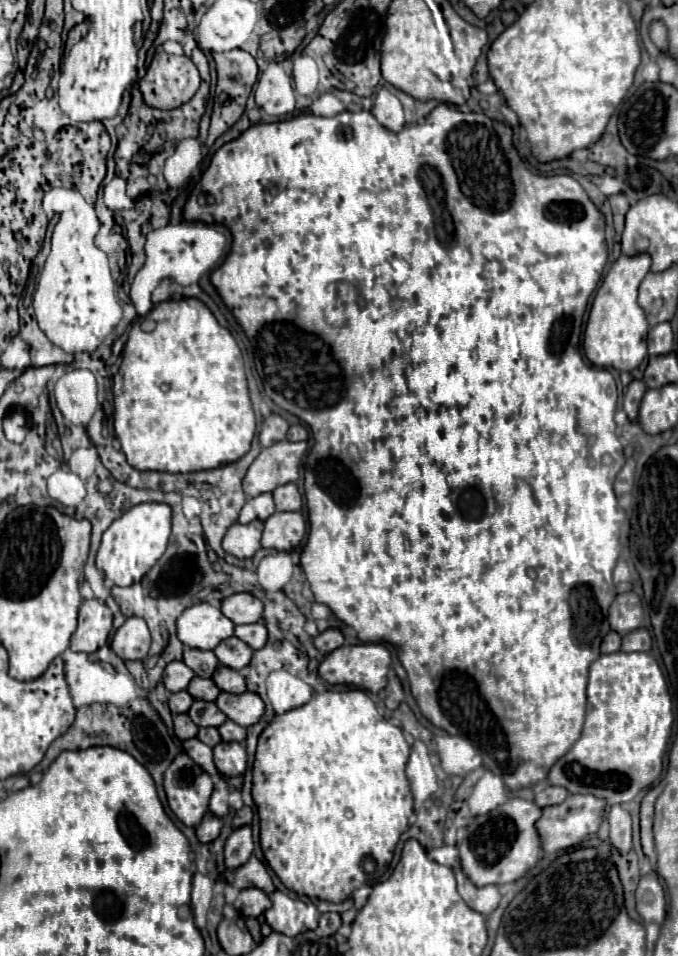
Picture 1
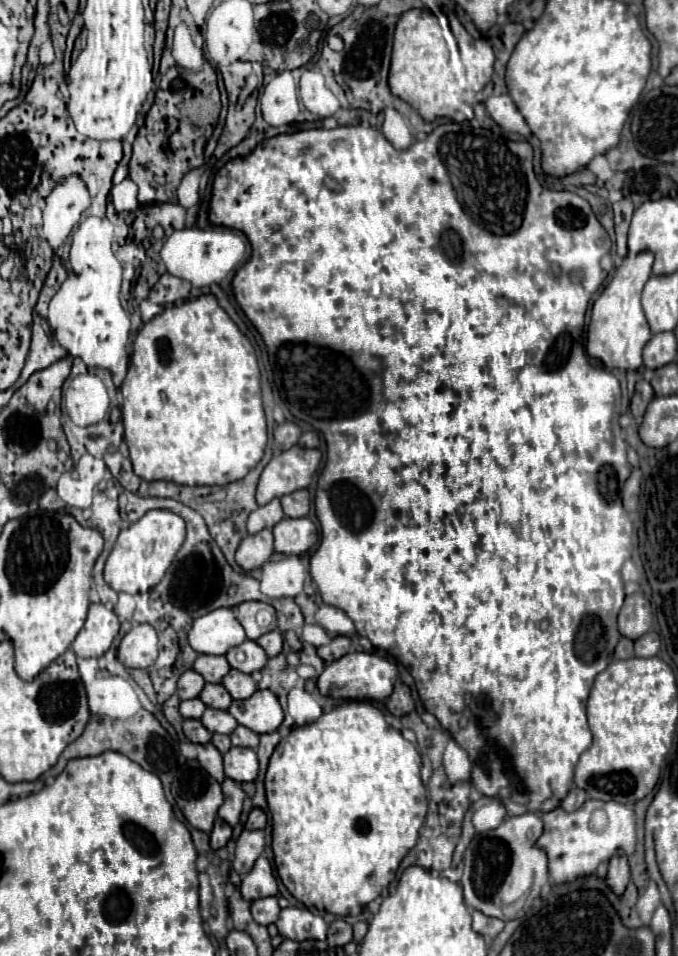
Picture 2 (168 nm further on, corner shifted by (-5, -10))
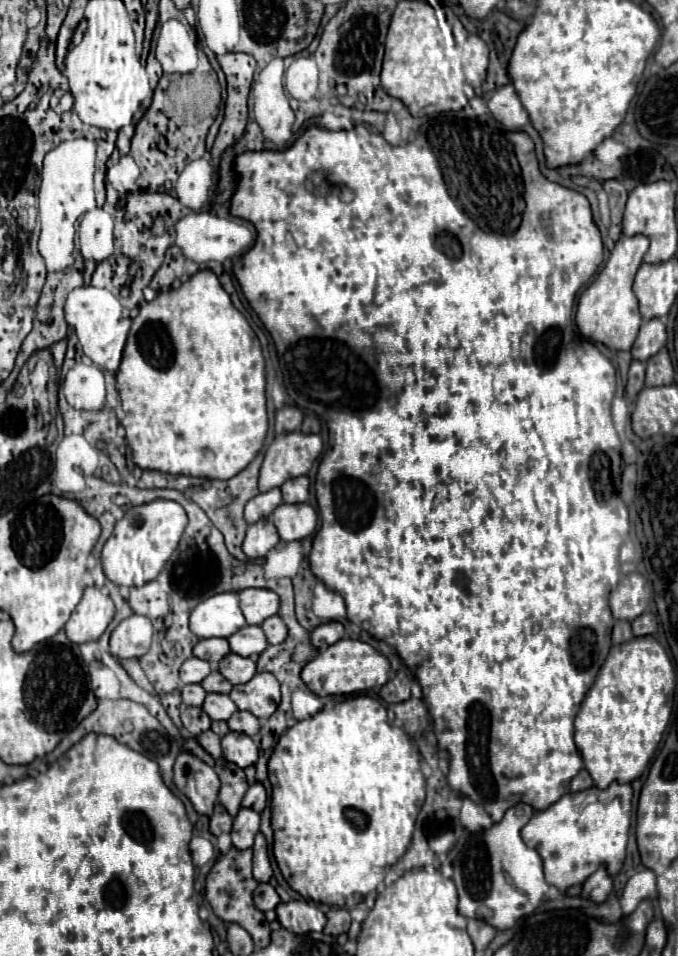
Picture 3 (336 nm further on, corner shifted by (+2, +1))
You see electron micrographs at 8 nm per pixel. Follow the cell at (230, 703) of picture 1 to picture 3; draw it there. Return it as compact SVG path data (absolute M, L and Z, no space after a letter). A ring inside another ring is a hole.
M257 673L249 683L235 685L229 697L241 711L249 711L257 719L269 719L281 699L279 681L271 673Z

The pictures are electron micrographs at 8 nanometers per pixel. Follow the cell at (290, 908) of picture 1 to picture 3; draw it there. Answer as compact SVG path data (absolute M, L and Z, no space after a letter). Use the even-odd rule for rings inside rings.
M305 899L281 903L277 905L275 913L277 913L277 921L281 923L281 927L297 935L323 931L327 921L325 913L319 911L317 903Z

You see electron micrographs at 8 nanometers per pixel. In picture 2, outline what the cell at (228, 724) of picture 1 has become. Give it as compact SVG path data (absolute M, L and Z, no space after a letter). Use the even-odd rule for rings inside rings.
M238 726L238 728L232 732L230 738L232 738L232 744L234 744L234 746L246 746L246 748L256 750L260 736L258 736L256 732L248 730L246 726Z

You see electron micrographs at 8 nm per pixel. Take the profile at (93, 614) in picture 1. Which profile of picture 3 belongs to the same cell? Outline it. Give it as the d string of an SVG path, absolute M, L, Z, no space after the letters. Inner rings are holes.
M87 587L77 609L65 625L65 633L73 643L97 641L115 615L111 597L97 587Z

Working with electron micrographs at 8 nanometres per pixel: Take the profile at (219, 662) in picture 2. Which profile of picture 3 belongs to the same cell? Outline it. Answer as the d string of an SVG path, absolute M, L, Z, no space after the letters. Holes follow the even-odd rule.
M201 639L193 649L195 657L201 657L201 659L205 659L209 663L221 661L227 653L229 653L227 639Z

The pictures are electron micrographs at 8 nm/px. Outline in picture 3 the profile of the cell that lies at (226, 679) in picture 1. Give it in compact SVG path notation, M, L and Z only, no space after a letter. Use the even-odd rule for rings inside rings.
M235 653L225 655L219 661L219 673L231 683L231 685L239 685L239 683L247 683L251 681L251 677L255 675L255 663L249 657L239 657Z

